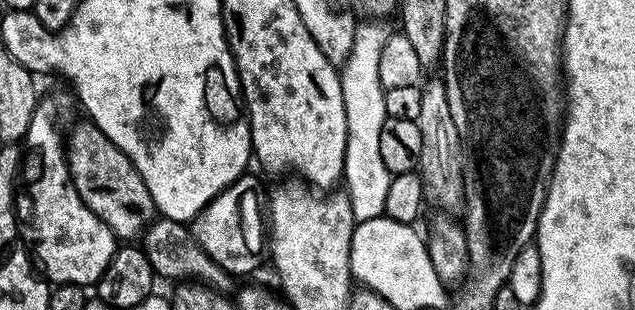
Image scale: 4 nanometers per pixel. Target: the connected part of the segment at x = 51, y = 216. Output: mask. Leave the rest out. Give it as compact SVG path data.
M53 92L38 99L23 141L24 147L29 149L23 152L19 180L25 183L25 192L29 195L29 224L33 227L33 240L37 243L35 260L40 271L54 285L93 286L103 270L107 270L118 250L119 241L94 212L87 210L69 177L63 132L57 129L72 114L73 104L75 108L74 97L65 92Z

